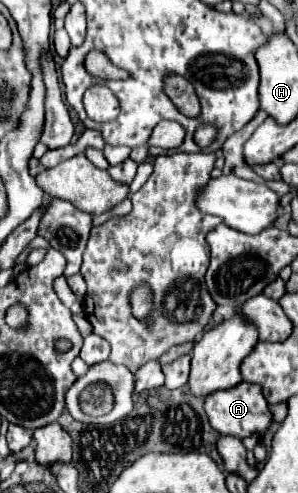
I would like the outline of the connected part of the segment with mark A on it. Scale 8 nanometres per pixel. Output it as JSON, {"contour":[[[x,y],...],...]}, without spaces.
{"contour":[[[241,381],[241,385],[237,385],[233,389],[223,389],[221,393],[211,393],[209,397],[205,397],[205,413],[207,413],[213,429],[217,429],[223,435],[233,435],[239,439],[249,437],[259,431],[265,433],[273,421],[273,415],[263,397],[261,385],[253,385],[247,381]]]}

